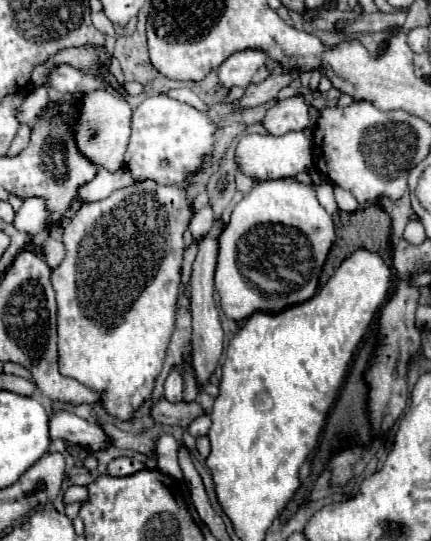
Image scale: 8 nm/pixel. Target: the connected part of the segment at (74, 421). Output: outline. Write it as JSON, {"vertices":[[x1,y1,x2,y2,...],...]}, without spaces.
{"vertices":[[54,409,50,417,50,439,62,439,66,443,74,445,84,445,90,451,106,449,110,445,108,435,104,429,96,423,88,423,80,419,78,415,64,411,64,409]]}

